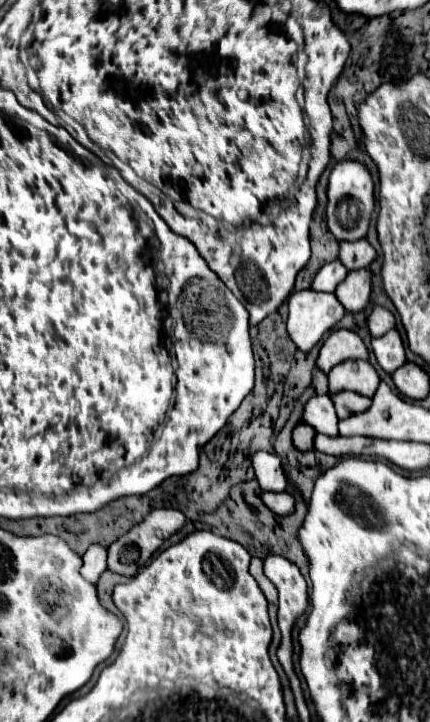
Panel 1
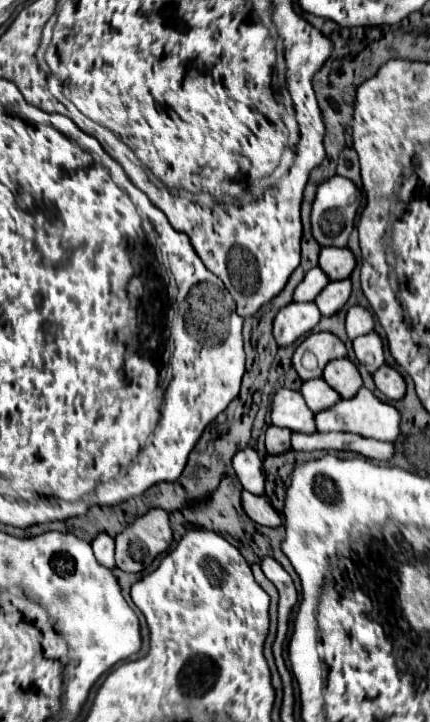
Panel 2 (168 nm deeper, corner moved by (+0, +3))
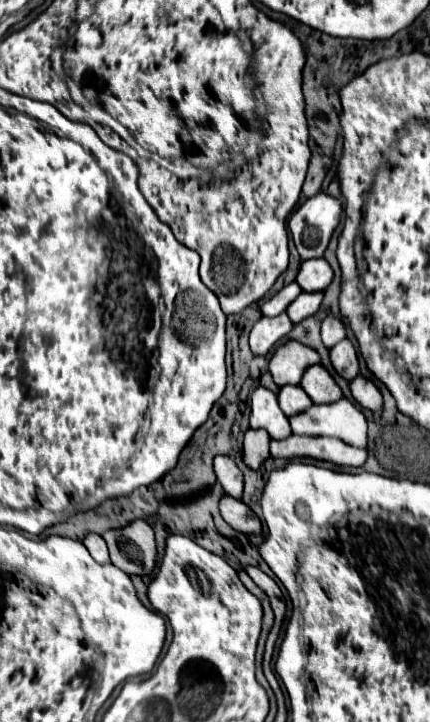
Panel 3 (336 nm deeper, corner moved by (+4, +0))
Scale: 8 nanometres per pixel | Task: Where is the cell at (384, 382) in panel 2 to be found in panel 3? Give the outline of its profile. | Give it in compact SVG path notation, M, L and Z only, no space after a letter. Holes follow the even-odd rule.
M357 375L357 377L349 383L349 389L351 389L353 399L355 399L363 409L369 409L369 411L381 411L381 409L383 409L381 393L379 393L379 389L375 387L375 383L373 383L371 379L365 379L365 377Z

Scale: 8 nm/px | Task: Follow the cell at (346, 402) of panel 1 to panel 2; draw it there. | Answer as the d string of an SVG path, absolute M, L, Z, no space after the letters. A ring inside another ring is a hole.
M323 378L319 380L307 380L301 388L303 398L307 400L307 404L311 404L313 412L323 412L331 406L335 406L337 402L341 402L341 394L337 390L333 390Z

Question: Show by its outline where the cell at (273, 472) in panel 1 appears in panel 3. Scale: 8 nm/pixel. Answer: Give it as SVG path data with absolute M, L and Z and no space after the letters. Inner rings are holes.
M217 455L213 461L213 471L217 475L219 485L223 487L223 491L235 499L241 499L243 495L243 475L239 471L239 467L235 465L235 461L227 455Z

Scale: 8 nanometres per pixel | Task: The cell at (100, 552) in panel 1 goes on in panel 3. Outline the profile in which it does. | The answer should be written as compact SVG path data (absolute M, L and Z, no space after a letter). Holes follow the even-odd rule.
M87 533L85 539L83 539L83 545L89 549L91 557L93 557L97 563L107 563L107 561L109 561L107 543L103 541L101 535L97 535L97 533Z

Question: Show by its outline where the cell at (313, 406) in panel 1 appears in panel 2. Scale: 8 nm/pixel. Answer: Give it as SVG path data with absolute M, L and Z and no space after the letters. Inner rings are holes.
M285 388L277 390L273 396L271 422L275 426L291 428L293 432L303 432L303 434L317 432L315 412L307 406L301 392L293 392Z

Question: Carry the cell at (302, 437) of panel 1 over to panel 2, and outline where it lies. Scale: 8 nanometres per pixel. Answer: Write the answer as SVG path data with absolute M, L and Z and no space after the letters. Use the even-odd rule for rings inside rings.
M269 426L265 434L267 450L269 454L285 454L291 450L291 430L289 428L279 428L279 426Z

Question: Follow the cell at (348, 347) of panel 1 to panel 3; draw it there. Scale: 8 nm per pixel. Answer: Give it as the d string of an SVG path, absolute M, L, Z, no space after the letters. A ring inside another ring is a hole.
M287 341L277 347L269 361L269 373L275 385L299 385L303 371L311 365L319 363L319 355L311 351L311 347L303 347L297 341Z

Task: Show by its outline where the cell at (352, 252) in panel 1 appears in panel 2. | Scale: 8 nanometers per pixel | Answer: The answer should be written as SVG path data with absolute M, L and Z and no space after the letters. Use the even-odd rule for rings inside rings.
M327 246L327 248L321 248L319 266L331 276L331 280L343 280L351 276L355 268L355 254L349 248Z

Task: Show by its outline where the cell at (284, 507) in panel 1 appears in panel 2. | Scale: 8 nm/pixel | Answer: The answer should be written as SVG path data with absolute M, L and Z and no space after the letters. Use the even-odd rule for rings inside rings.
M243 492L243 508L245 508L245 514L257 524L273 526L273 528L283 524L279 512L273 508L267 496L255 496L251 492Z

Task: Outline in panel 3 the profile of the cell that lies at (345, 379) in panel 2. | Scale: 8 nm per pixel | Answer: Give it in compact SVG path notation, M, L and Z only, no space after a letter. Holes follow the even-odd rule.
M311 365L303 373L299 385L315 405L319 405L319 403L335 403L339 397L343 397L341 389L333 381L333 377L321 365Z

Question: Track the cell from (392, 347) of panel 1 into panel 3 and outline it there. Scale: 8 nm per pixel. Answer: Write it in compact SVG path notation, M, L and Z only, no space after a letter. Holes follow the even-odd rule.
M339 341L335 347L331 347L329 351L329 359L333 369L347 381L355 379L359 375L359 361L357 361L357 351L353 347L353 343Z

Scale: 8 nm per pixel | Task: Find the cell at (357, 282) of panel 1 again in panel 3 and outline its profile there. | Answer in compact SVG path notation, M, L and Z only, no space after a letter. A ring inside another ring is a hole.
M301 293L301 295L285 309L285 313L287 313L287 317L289 317L293 323L299 323L299 321L303 321L305 317L313 315L313 313L319 309L321 299L323 299L323 293Z

